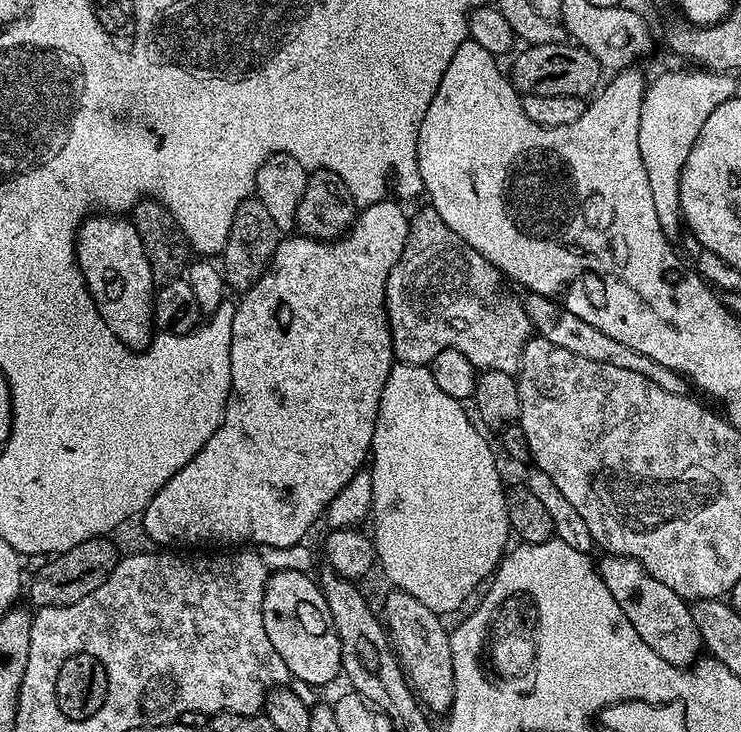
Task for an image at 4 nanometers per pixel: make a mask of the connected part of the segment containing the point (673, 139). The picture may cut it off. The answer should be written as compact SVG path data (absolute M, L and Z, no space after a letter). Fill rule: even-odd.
M696 70L686 72L664 72L656 81L651 81L644 94L642 118L638 126L638 146L642 154L642 162L646 166L646 174L650 178L650 195L654 198L654 210L658 213L658 223L662 226L662 234L670 238L679 237L682 231L682 213L680 210L680 179L682 166L686 166L686 158L698 138L696 132Z

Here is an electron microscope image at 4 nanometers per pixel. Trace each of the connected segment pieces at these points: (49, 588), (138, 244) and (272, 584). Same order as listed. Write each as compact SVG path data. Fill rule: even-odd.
M95 536L86 542L78 542L78 546L51 557L42 570L31 573L32 585L29 588L27 585L26 596L36 603L37 609L61 608L82 602L86 594L94 594L94 590L98 590L98 586L110 578L121 558L122 552L116 549L115 542L108 536Z
M93 214L80 226L76 234L76 261L80 273L84 276L84 283L88 286L88 293L92 301L98 306L98 314L110 326L110 330L123 342L127 348L144 350L151 345L154 335L154 281L150 262L146 258L146 250L142 246L142 238L138 238L138 230L131 219L120 214Z
M282 570L269 575L262 598L262 622L266 626L266 634L270 637L274 650L278 650L278 658L286 662L289 673L295 679L297 676L304 684L328 684L336 675L341 675L340 643L334 630L334 622L330 618L330 606L326 606L326 598L319 583L309 573Z

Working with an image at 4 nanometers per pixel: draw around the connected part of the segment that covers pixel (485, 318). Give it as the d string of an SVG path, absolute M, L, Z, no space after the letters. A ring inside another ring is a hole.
M424 206L417 216L413 215L409 219L408 237L406 246L402 250L402 258L398 258L394 270L390 270L390 278L386 278L386 310L388 311L388 328L392 331L392 351L395 359L406 364L428 366L431 365L435 356L442 354L442 350L453 348L462 350L462 354L466 354L466 358L470 358L470 362L477 370L502 370L513 374L519 372L522 350L526 346L526 342L532 339L534 329L524 309L524 300L516 297L514 293L508 292L507 287L509 288L509 285L506 283L505 277L500 275L497 268L490 262L486 262L486 258L482 258L482 254L478 254L478 250L474 250L474 246L466 246L466 242L462 242L462 238L458 238L458 234L454 234L454 230L450 230L450 226L446 226L446 222L442 222L442 218L438 218L438 214L433 208Z

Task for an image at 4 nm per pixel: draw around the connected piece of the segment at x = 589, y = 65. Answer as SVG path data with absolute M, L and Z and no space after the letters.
M575 42L562 44L534 44L523 49L516 56L510 68L510 79L517 92L524 96L545 96L546 94L566 94L588 98L601 87L602 69L598 58L590 50L581 48Z

